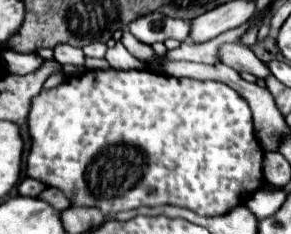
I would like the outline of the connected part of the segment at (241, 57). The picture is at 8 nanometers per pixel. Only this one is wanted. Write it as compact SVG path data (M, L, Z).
M240 41L222 45L222 49L218 51L218 57L224 65L230 65L238 73L254 73L260 79L266 79L270 75L268 67Z

